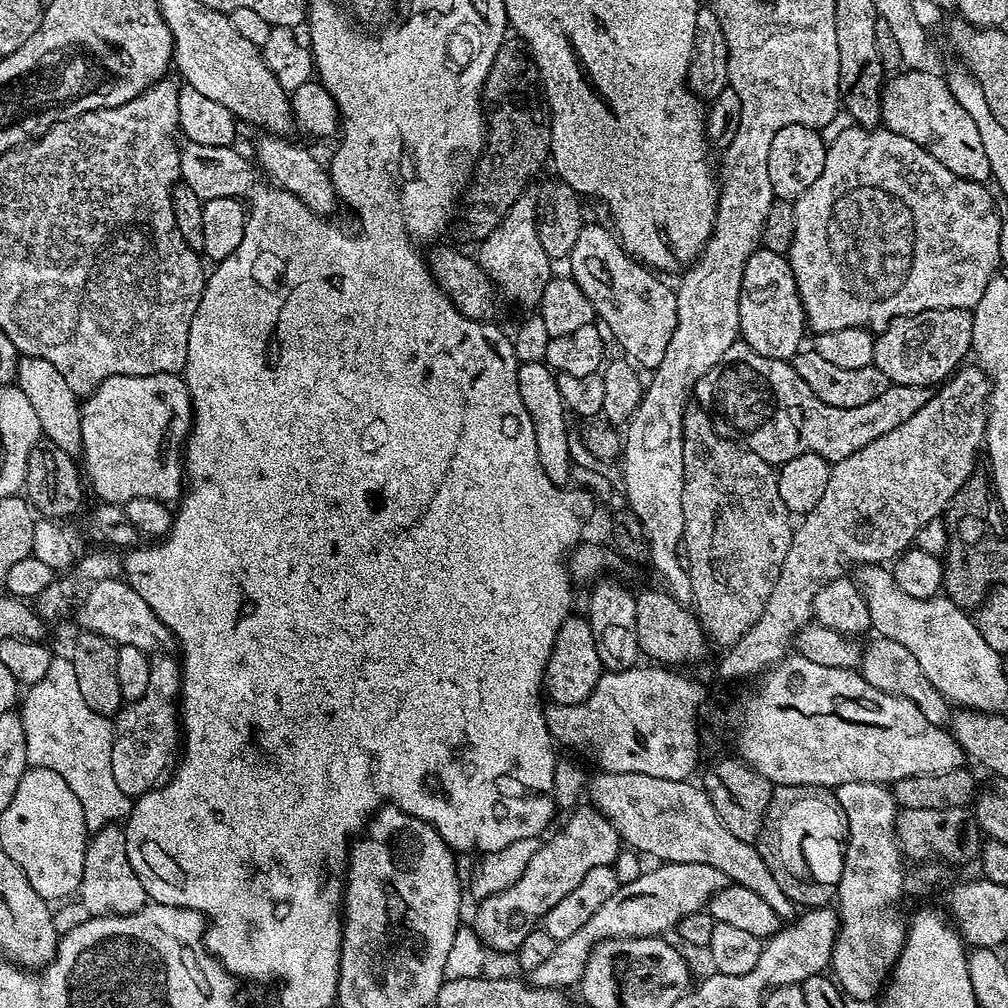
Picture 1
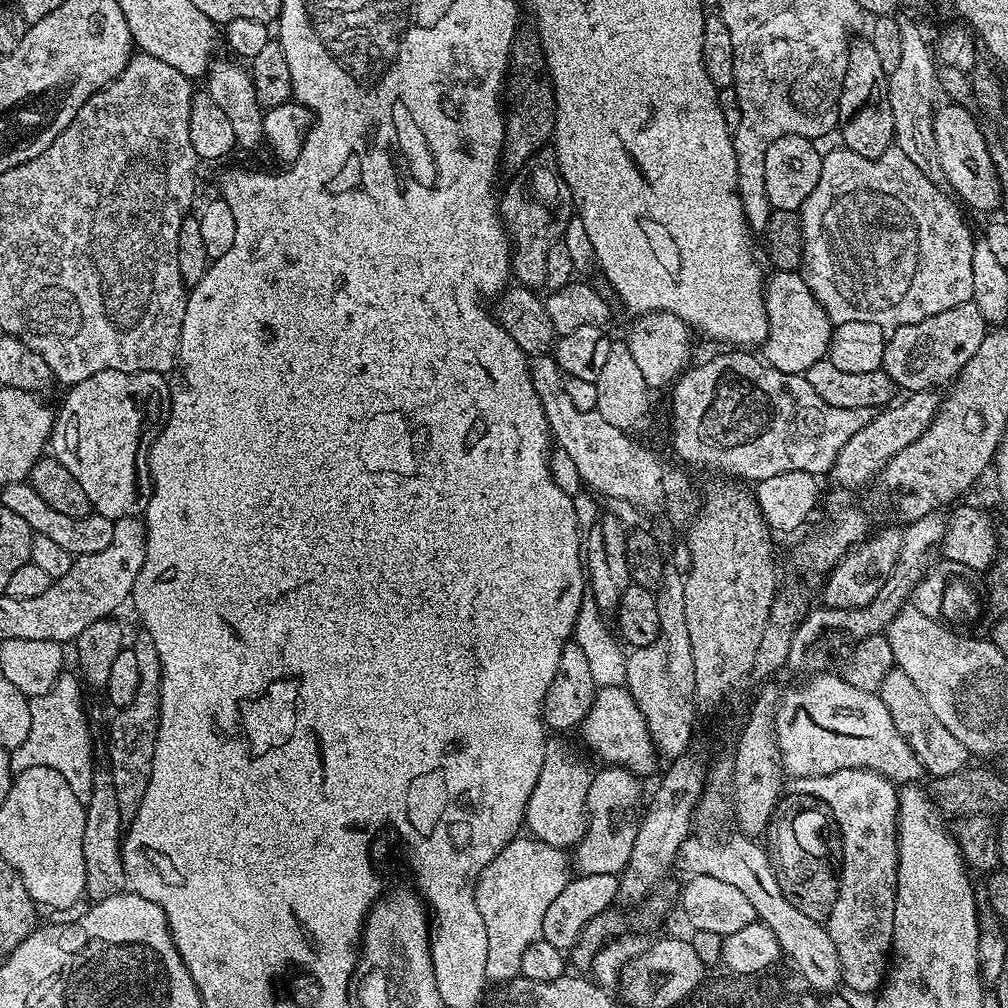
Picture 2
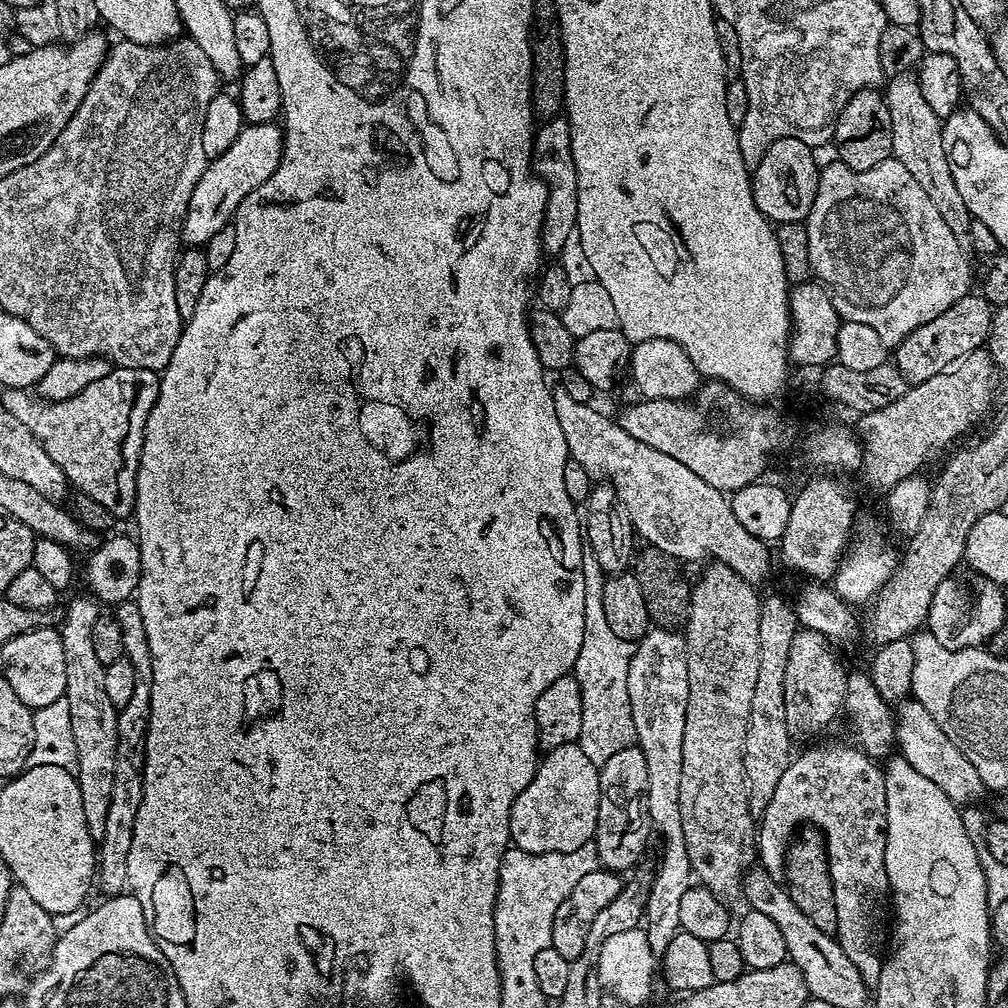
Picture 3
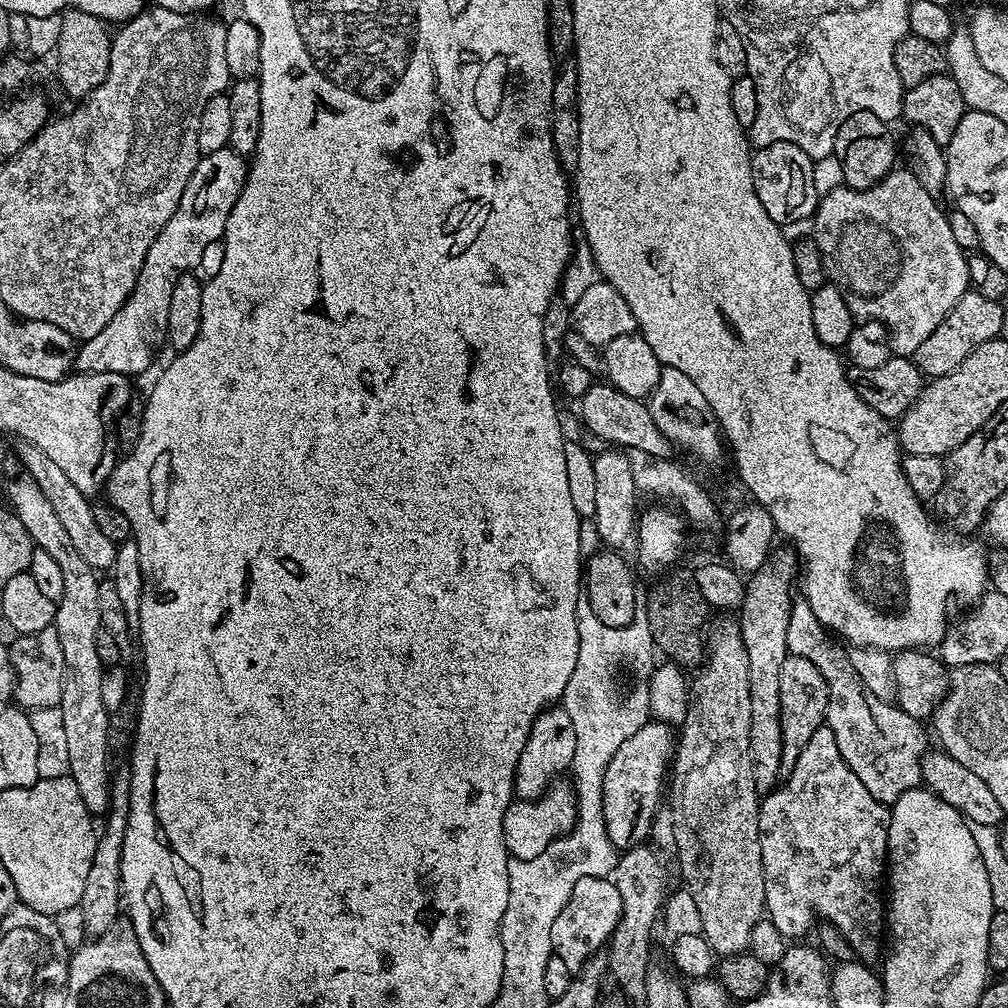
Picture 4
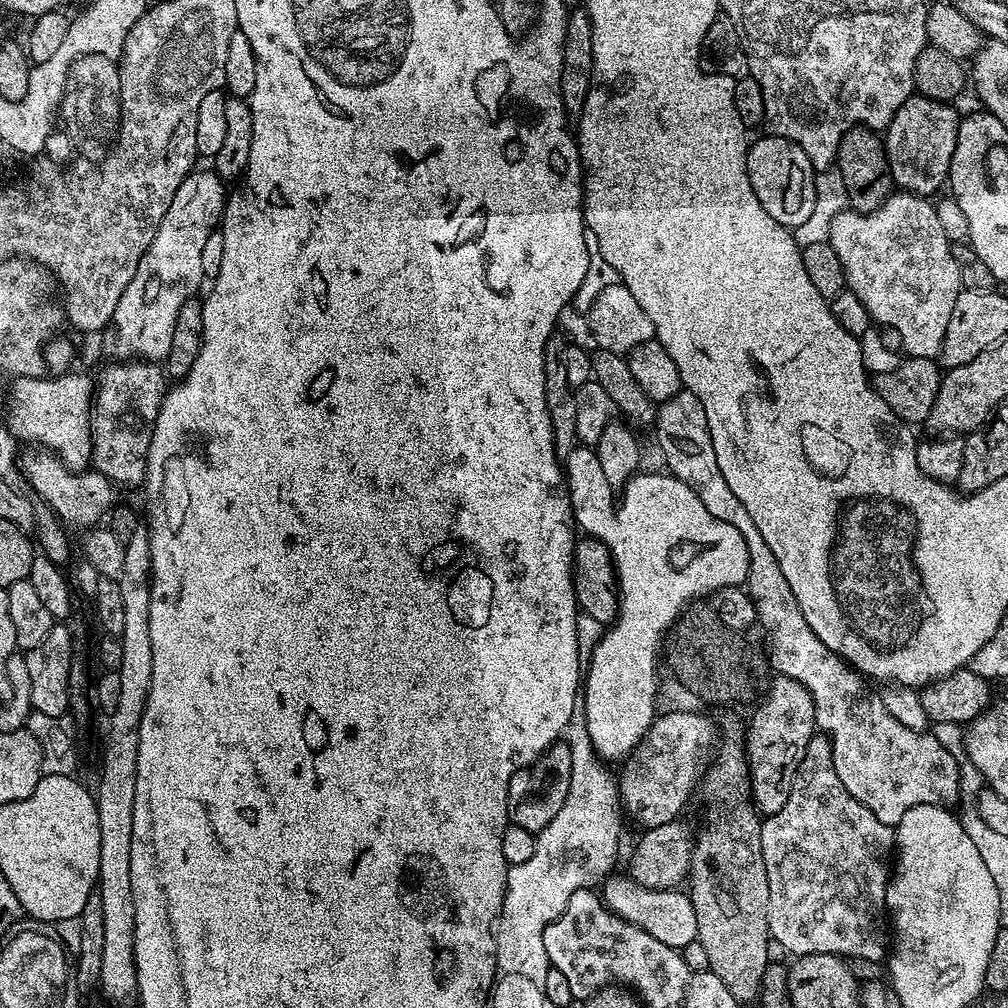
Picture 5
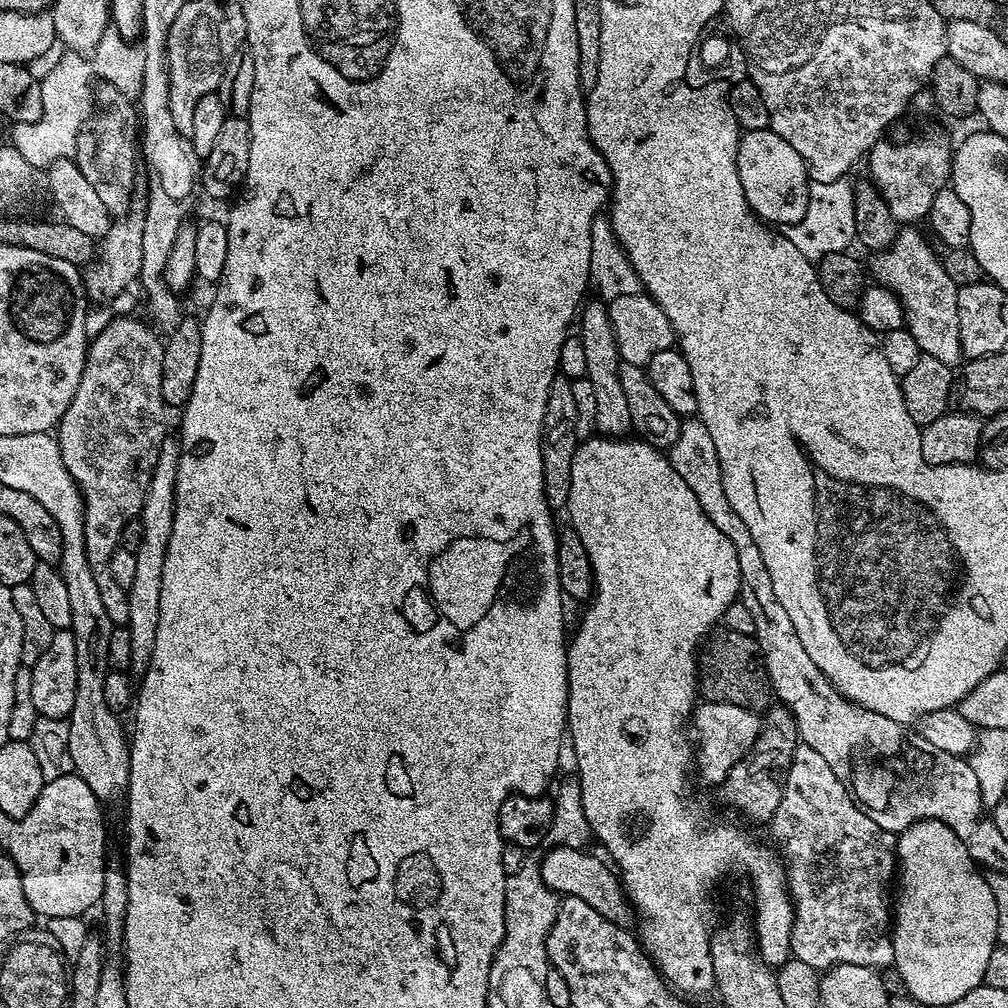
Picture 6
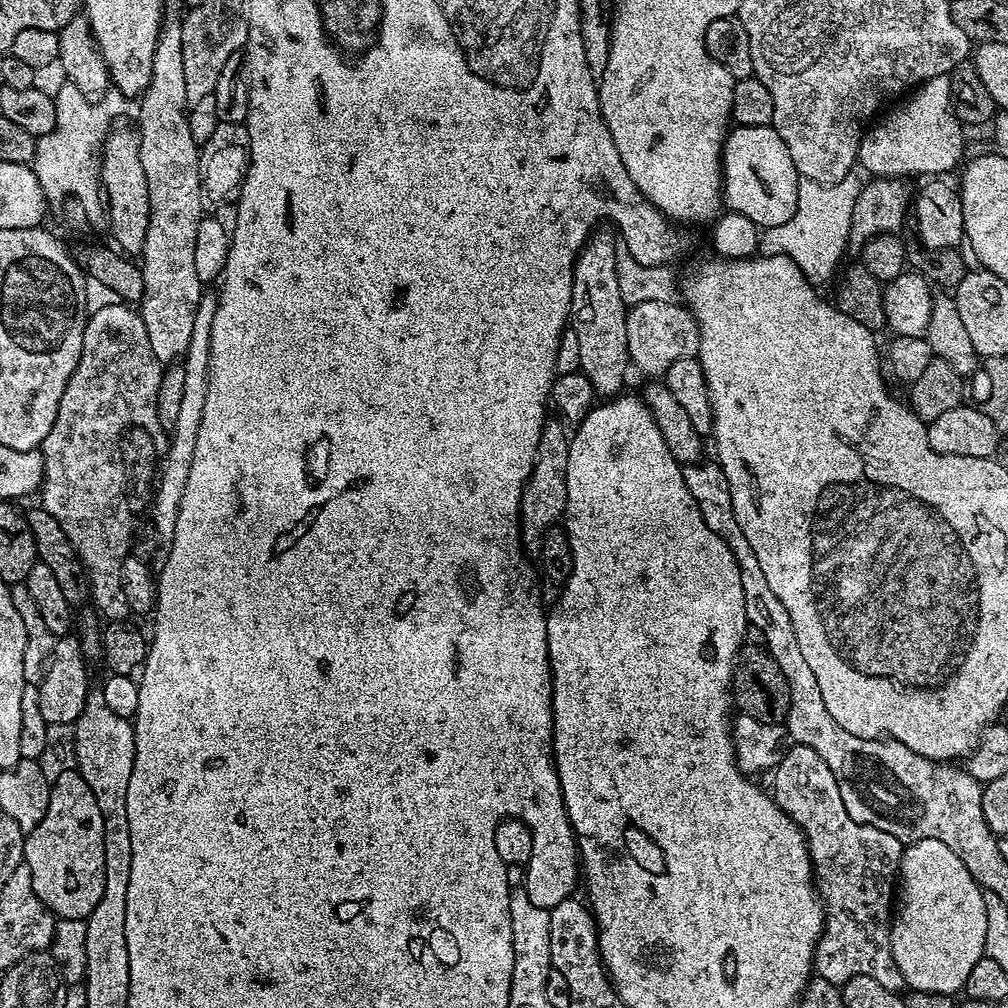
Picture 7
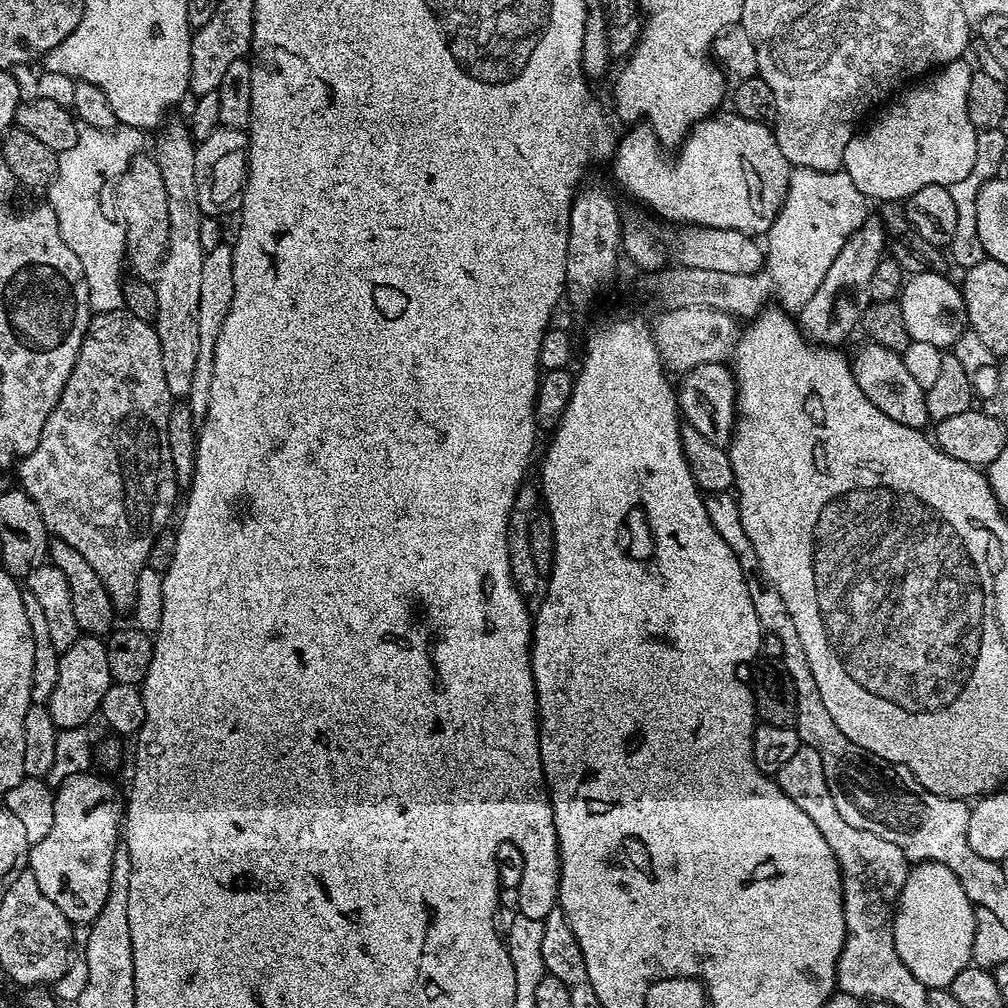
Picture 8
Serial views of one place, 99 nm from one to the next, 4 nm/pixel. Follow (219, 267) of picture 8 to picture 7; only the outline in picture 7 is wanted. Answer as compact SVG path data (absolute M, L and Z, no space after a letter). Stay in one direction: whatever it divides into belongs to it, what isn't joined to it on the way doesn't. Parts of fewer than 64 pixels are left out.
M205 291L198 302L198 310L194 314L194 334L190 334L188 353L182 357L182 367L186 374L186 383L182 393L182 403L177 421L170 429L168 441L170 454L166 470L166 490L162 498L162 506L150 516L156 523L154 535L164 546L171 545L174 538L176 515L182 506L182 494L186 494L186 482L190 482L190 466L194 466L194 446L198 446L198 426L202 426L202 410L206 410L206 390L208 389L208 367L210 366L210 330L214 322L214 314L218 310L219 295L215 291Z

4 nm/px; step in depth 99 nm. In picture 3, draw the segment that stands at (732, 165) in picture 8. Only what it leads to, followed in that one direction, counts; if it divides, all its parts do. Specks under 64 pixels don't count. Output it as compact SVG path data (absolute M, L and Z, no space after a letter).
M798 136L776 140L762 154L762 162L751 169L752 193L758 210L773 225L807 221L810 206L814 206L820 173L812 157L812 144Z

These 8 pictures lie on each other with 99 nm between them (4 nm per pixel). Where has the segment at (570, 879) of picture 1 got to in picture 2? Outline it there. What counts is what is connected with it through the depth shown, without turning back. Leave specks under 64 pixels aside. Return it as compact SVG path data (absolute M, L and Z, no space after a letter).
M604 766L601 769L601 772L597 771L592 778L592 789L589 790L587 803L587 831L584 833L583 839L574 848L574 864L575 867L576 864L580 867L577 869L581 873L606 874L609 872L619 876L624 871L626 862L630 862L630 850L634 850L634 838L640 829L639 823L642 819L640 813L642 808L642 800L640 804L640 784L642 784L642 780L636 773L625 768Z

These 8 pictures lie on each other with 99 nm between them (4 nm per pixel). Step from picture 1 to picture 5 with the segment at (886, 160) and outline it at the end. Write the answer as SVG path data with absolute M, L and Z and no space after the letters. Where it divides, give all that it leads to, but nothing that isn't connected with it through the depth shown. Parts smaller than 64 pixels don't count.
M901 191L889 196L888 201L873 212L839 212L830 222L827 241L834 246L834 254L838 254L847 291L857 296L867 315L877 325L889 324L900 335L899 347L908 356L927 360L939 357L942 338L946 338L946 326L962 285L958 262L954 262L952 253L953 243L943 233L935 207L923 196Z

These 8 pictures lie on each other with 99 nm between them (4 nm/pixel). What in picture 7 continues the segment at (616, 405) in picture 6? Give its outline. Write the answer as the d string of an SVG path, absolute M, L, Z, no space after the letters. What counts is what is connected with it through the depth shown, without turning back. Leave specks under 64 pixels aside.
M593 231L583 250L576 255L570 298L570 326L578 337L580 371L588 380L588 387L600 398L615 398L625 391L624 379L630 373L626 346L626 318L628 313L618 292L615 270L618 244L608 232Z

